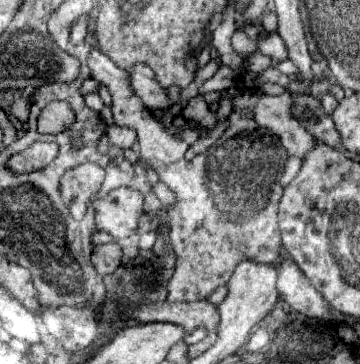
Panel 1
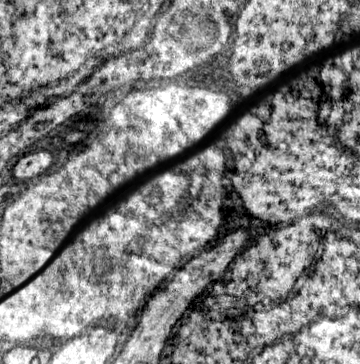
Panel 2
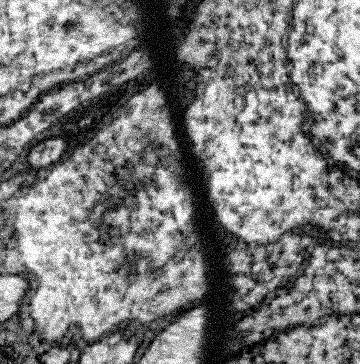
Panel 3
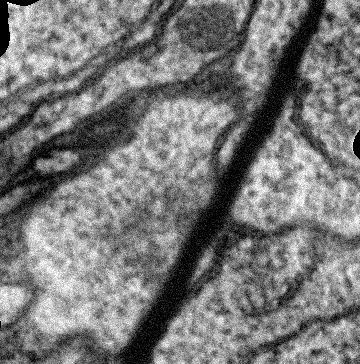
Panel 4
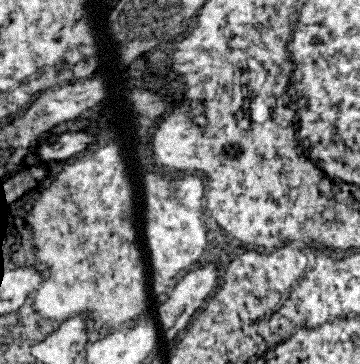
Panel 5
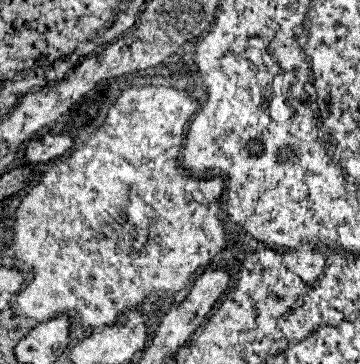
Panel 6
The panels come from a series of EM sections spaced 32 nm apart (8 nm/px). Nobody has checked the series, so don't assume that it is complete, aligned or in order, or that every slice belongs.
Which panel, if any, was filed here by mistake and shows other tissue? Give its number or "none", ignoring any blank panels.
1

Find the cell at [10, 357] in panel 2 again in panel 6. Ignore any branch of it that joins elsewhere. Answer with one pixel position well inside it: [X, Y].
[44, 345]

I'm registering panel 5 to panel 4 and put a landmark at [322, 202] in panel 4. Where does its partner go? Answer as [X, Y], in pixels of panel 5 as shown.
[320, 215]

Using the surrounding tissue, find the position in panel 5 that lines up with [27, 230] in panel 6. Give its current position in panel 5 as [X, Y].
[49, 227]

